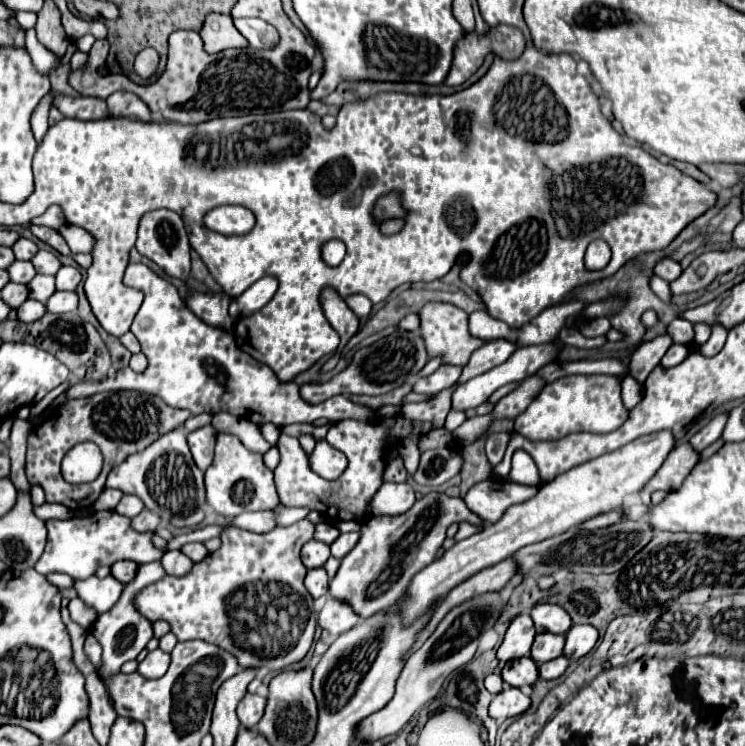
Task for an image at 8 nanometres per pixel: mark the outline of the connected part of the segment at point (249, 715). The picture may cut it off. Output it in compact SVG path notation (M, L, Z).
M245 694L245 698L239 702L237 706L237 716L241 720L241 724L245 728L255 728L257 722L261 720L263 716L263 710L265 710L265 696L259 696L259 694Z

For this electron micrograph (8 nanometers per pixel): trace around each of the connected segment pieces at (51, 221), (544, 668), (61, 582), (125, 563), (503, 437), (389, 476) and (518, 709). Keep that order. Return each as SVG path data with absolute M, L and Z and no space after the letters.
M45 212L43 216L37 216L37 218L33 220L33 224L41 224L41 226L47 226L47 228L59 230L59 228L65 224L65 220L63 220L61 212Z
M559 656L559 658L553 658L549 662L543 662L543 664L537 666L539 668L539 678L543 678L543 680L555 680L555 678L563 676L563 672L567 670L567 666L569 666L569 660L565 656Z
M47 574L45 578L57 588L71 588L73 586L73 578L67 574Z
M119 560L111 566L111 576L123 584L131 582L135 578L135 572L137 572L137 564L135 562L129 562L129 560Z
M509 432L487 435L485 449L487 457L490 457L490 463L493 466L503 459L510 437Z
M395 458L387 464L387 470L383 474L383 482L405 482L407 480L407 472L403 468L401 458Z
M505 686L489 704L489 716L495 718L497 722L503 722L507 718L519 716L529 708L531 700L529 696L525 696L519 688L513 686Z

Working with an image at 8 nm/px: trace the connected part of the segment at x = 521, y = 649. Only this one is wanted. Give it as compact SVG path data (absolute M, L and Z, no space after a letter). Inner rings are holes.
M529 614L517 616L505 632L505 640L497 650L499 662L509 662L513 658L523 658L529 654L535 638L535 626Z

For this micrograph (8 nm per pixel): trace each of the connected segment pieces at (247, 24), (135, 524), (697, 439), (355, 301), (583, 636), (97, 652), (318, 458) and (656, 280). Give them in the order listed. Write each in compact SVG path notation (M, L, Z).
M233 18L233 22L253 48L273 48L279 40L277 30L261 18Z
M145 508L139 516L131 518L131 528L137 530L137 532L153 532L153 530L159 526L159 522L161 522L159 516Z
M717 414L709 424L705 424L697 434L693 434L691 436L691 446L697 450L697 452L701 452L703 448L707 448L709 444L713 444L719 436L721 436L721 432L723 432L723 428L725 428L725 422L727 422L727 414Z
M351 294L351 296L347 296L345 298L345 302L347 302L347 306L359 316L359 318L367 318L369 314L371 314L371 300L367 298L367 296L363 296L363 294Z
M573 624L565 634L565 650L567 658L581 658L585 656L597 642L597 630L589 624Z
M87 634L87 640L85 640L85 652L87 652L89 660L99 668L99 666L101 666L101 646L99 646L99 642L97 642L91 634Z
M323 439L323 442L317 442L317 446L309 458L311 470L325 480L339 478L341 472L345 471L347 464L346 456L339 450L335 450L333 446L329 446L326 439Z
M651 276L651 280L649 280L649 286L651 286L651 290L663 300L663 302L669 302L671 300L671 294L669 294L669 284L663 280L663 278L659 278L659 276Z

